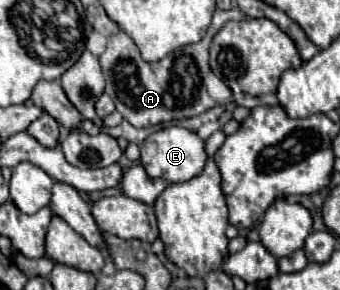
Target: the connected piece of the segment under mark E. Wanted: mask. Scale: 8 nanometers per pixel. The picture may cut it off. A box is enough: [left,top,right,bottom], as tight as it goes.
[140,127,208,183]

